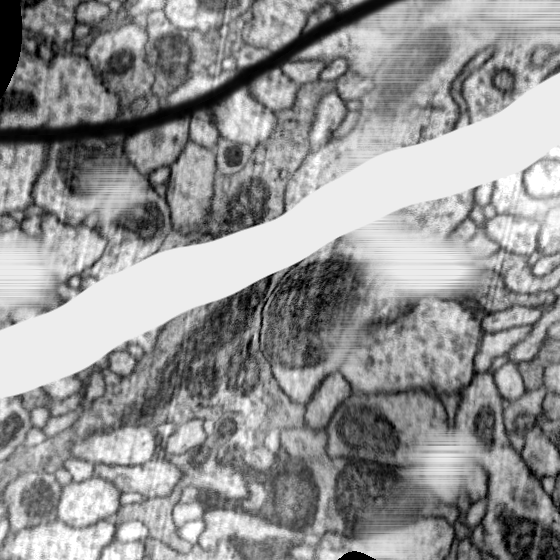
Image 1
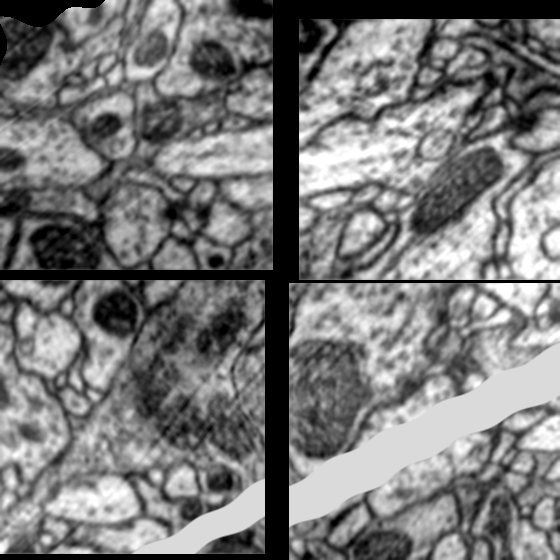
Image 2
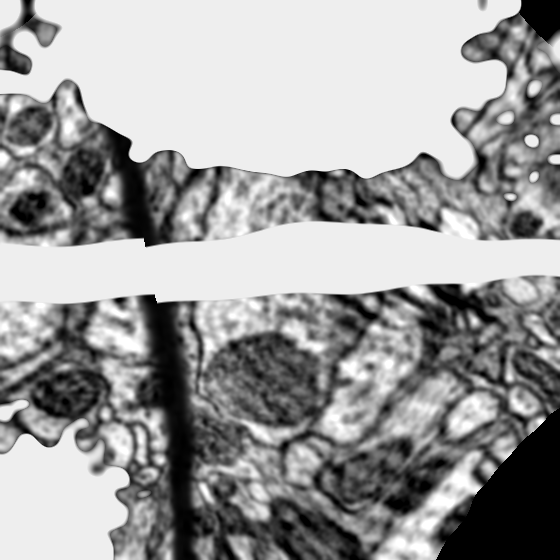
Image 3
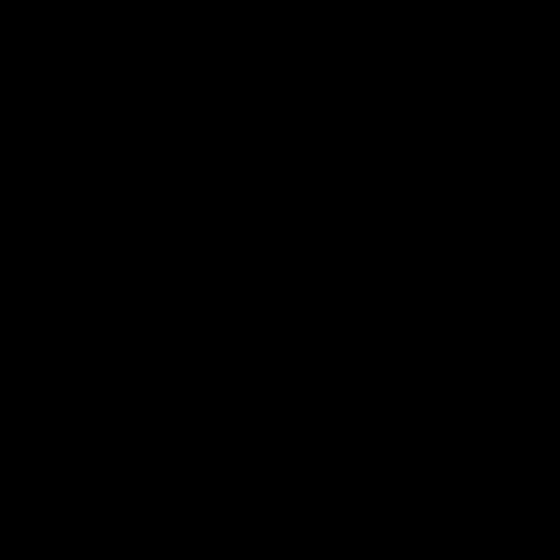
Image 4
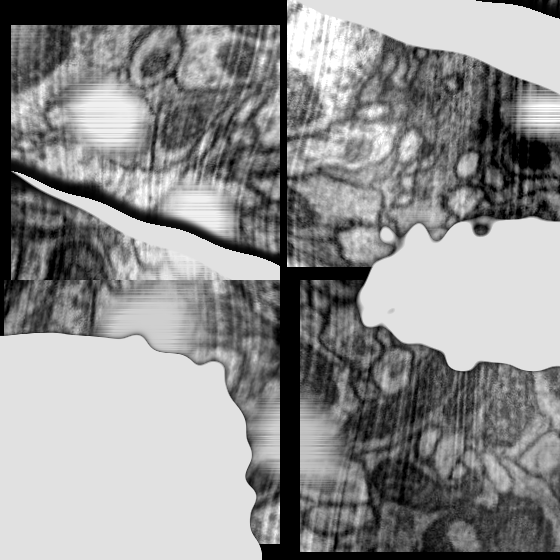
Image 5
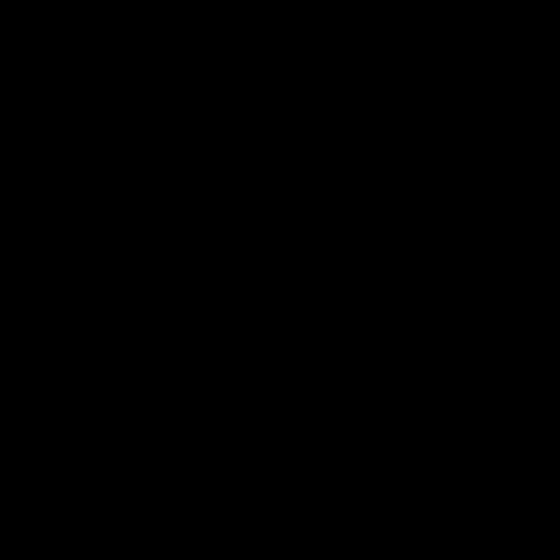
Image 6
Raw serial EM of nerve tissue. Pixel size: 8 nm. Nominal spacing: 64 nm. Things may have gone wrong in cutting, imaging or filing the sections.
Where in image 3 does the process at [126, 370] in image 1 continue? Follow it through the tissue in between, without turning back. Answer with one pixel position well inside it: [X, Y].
[149, 476]

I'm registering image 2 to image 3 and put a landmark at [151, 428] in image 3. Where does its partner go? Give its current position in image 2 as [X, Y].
[95, 346]

